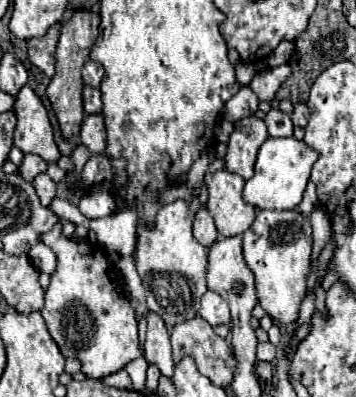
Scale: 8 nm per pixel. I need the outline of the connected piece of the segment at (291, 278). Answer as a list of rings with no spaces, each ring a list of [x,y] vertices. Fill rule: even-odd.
[[[258,210],[244,238],[244,260],[256,276],[258,302],[274,322],[298,322],[300,304],[308,294],[308,274],[312,262],[312,224],[296,210]]]

